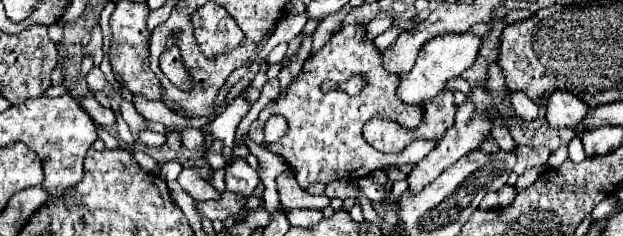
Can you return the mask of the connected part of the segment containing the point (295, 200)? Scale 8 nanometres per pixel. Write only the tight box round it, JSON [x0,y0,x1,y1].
[277,171,329,209]

